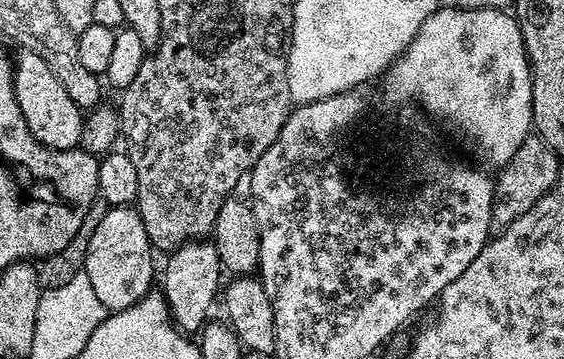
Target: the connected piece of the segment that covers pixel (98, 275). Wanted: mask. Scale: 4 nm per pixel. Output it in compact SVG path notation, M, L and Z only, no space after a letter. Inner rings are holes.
M130 205L107 208L104 219L100 219L96 231L92 231L92 239L88 239L84 270L88 283L92 283L92 291L96 291L96 299L100 299L107 311L132 307L151 292L150 284L156 281L154 256L155 250L148 239L148 231L144 231L144 219L140 219L137 208Z

